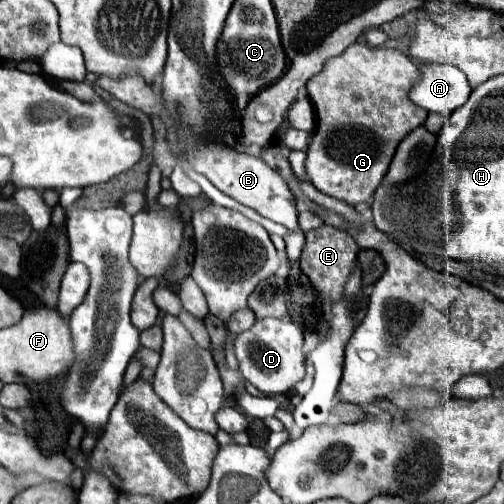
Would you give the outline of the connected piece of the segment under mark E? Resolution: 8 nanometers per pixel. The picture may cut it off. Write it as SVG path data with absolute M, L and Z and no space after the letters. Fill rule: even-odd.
M320 226L316 230L306 232L306 244L300 256L300 270L304 276L308 276L310 284L316 288L318 292L318 300L324 302L338 302L342 298L344 292L344 284L348 282L354 266L356 266L356 254L358 254L360 246L354 242L354 238L334 226Z

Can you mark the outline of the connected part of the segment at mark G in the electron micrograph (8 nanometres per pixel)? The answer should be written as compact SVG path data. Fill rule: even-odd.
M358 42L328 60L324 70L308 80L308 96L316 108L317 124L304 170L320 192L352 206L372 198L396 146L410 130L422 126L428 116L408 98L412 82L416 82L416 64L410 56L394 48L374 48Z

